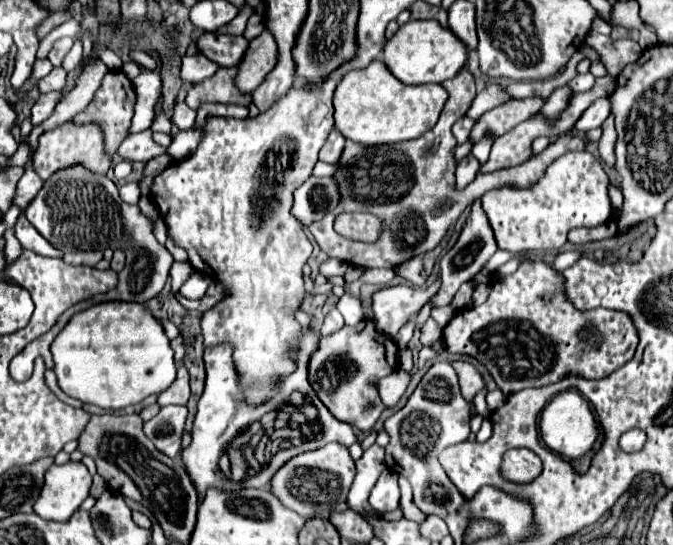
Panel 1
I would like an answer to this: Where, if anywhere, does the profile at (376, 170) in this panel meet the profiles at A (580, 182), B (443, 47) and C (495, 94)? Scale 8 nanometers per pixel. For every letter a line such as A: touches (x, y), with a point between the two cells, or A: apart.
A: touches (520, 188)
B: touches (454, 76)
C: touches (471, 104)

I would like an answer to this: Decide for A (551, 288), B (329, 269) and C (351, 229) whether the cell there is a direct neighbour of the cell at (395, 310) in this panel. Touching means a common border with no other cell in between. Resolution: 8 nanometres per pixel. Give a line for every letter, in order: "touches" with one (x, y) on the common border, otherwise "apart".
A: apart
B: apart
C: apart

